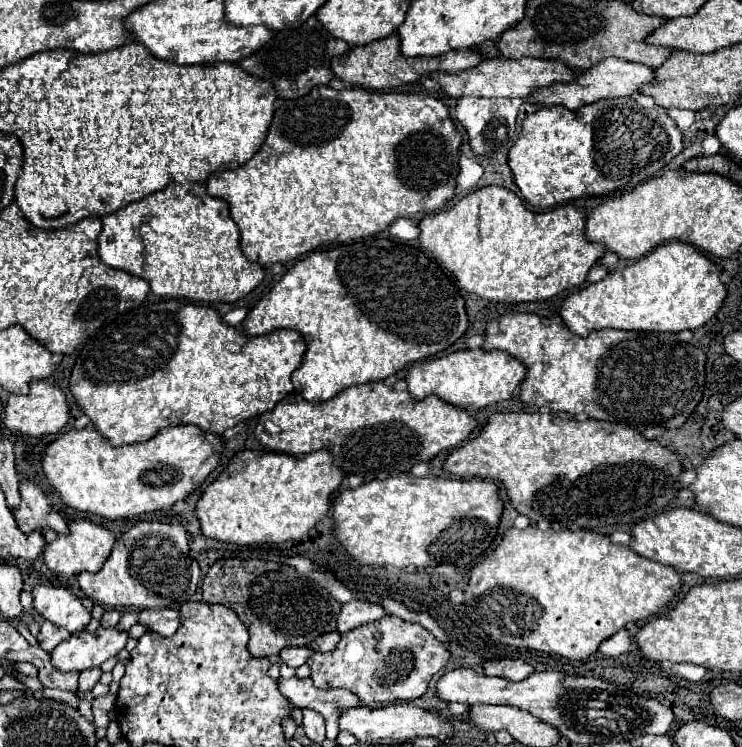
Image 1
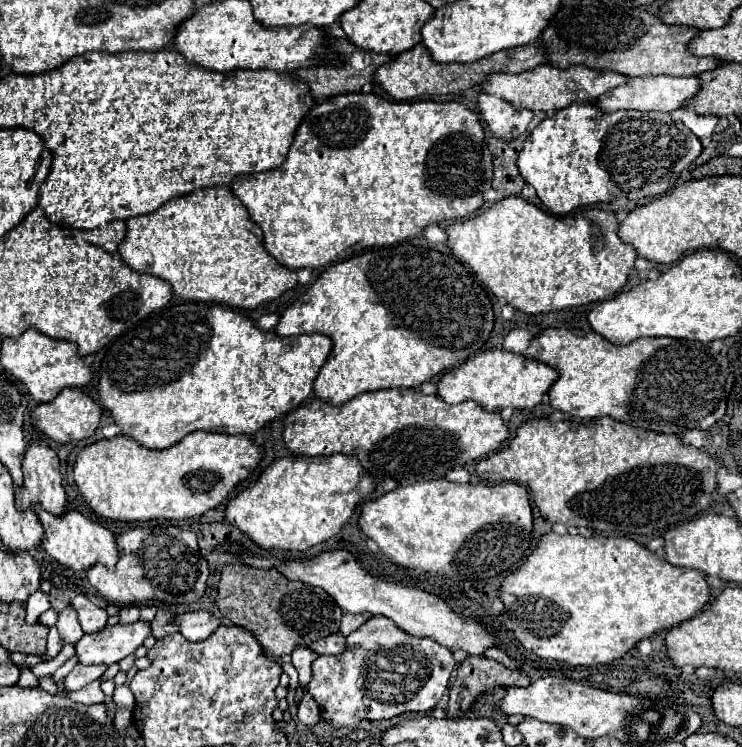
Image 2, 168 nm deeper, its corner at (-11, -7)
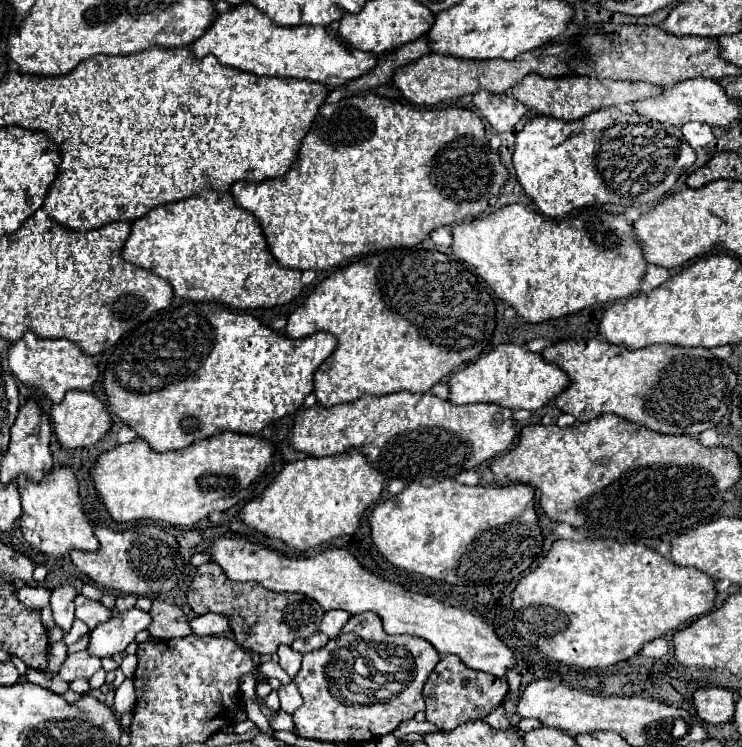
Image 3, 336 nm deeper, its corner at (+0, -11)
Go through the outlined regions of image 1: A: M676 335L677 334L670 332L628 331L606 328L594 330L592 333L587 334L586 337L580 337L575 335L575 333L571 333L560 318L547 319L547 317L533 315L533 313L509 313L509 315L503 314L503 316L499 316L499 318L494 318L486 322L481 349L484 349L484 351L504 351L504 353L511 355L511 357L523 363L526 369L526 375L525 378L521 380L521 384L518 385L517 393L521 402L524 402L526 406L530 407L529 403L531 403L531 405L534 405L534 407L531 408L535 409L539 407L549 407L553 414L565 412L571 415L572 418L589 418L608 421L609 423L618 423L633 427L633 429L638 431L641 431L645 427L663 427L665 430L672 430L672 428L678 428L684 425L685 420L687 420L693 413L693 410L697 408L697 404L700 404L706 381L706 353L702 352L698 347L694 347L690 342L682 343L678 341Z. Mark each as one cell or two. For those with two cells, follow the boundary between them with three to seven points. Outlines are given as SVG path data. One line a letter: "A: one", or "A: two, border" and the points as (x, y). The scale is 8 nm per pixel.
A: one

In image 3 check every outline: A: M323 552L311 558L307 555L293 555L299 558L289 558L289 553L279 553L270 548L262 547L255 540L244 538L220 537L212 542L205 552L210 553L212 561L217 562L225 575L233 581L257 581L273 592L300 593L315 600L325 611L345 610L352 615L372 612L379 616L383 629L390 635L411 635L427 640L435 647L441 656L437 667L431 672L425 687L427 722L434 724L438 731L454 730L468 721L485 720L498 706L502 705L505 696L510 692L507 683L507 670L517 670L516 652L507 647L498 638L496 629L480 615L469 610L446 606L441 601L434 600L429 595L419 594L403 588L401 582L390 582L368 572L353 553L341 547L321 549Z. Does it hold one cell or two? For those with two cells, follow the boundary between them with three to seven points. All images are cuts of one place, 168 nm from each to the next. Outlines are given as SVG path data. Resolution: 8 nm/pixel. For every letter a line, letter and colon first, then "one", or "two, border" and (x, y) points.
A: two, border (441, 656), (453, 653), (475, 670), (505, 678)

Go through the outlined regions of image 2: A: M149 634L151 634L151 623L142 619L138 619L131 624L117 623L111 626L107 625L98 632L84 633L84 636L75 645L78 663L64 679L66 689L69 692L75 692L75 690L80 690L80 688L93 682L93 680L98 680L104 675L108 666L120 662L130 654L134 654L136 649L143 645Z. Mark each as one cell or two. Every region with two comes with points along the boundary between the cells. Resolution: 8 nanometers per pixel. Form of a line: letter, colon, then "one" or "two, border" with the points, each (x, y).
A: two, border (78, 663), (104, 663), (107, 666)

